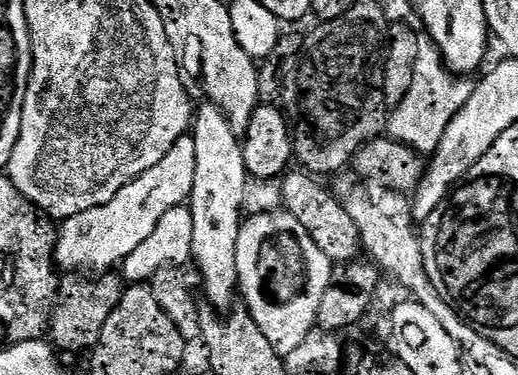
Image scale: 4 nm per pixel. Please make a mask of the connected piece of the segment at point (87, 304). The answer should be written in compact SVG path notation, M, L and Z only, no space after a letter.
M113 271L94 277L89 275L66 277L69 278L66 281L64 278L60 282L57 291L57 305L53 309L48 336L62 354L81 353L84 349L85 352L92 351L99 343L103 323L107 323L107 319L111 319L111 311L115 311L115 307L119 307L119 299L125 293L126 286L123 284L122 278Z

